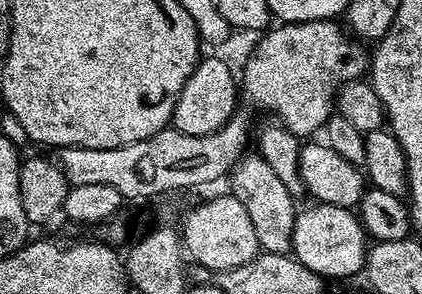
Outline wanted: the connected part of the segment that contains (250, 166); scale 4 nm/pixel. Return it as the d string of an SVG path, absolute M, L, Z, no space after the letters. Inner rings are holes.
M258 153L244 154L243 158L231 168L230 194L234 195L241 205L245 205L245 213L249 213L249 221L253 221L253 233L257 233L260 248L269 255L286 255L291 249L293 225L297 214L296 200L285 189L285 185L269 169L269 165Z

